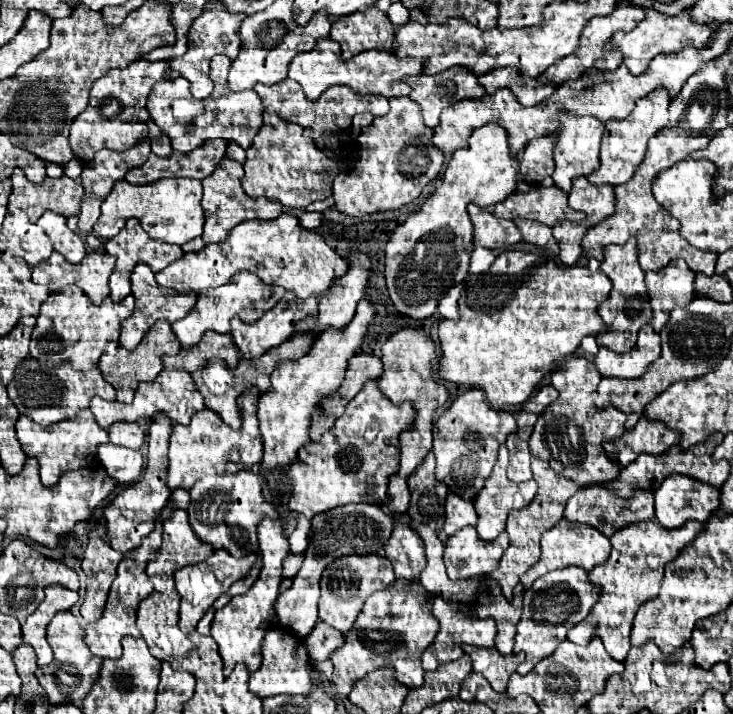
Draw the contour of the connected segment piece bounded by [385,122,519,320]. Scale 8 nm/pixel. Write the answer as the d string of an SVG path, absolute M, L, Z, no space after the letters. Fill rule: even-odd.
M497 122L485 124L477 128L471 138L469 138L469 148L453 152L451 162L447 164L447 170L443 174L443 184L425 200L421 210L413 212L389 238L385 246L385 278L387 278L387 290L391 294L393 304L397 310L405 312L407 308L417 306L417 316L415 318L427 318L431 316L431 300L439 302L443 294L463 282L469 276L469 260L473 252L471 244L471 220L467 216L467 204L475 202L477 206L489 208L497 202L501 202L505 196L515 192L519 169L517 160L511 156L509 150L509 138L507 130L499 126Z

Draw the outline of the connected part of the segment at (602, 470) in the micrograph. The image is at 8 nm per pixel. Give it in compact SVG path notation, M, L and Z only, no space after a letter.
M567 358L561 362L551 374L551 384L559 390L559 398L539 414L529 440L531 454L547 460L557 474L571 478L579 486L603 484L607 480L615 480L621 472L619 464L607 456L603 440L615 440L623 434L625 416L611 406L597 408L595 396L599 380L599 370L585 358Z

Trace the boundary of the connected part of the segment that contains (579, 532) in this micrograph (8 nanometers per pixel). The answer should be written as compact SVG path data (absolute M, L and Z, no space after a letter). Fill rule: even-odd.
M561 520L555 528L547 530L541 536L541 560L521 576L521 584L529 588L539 576L557 568L571 566L571 564L591 570L593 566L603 564L609 552L611 552L611 544L609 544L609 538L603 536L603 532L599 532L597 528L591 528L589 524L571 524L571 520Z

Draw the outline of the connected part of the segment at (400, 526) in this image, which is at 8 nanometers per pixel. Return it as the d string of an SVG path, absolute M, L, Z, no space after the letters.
M407 514L393 516L393 520L393 534L383 546L385 554L393 564L395 578L415 582L427 566L425 544L419 534L411 528L411 518Z

